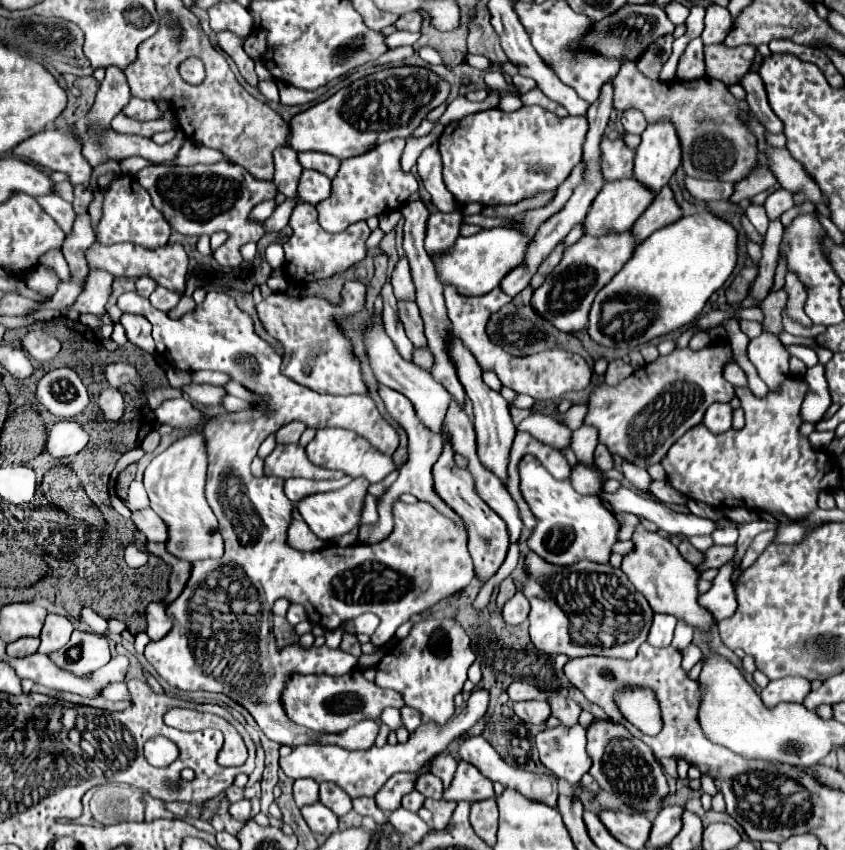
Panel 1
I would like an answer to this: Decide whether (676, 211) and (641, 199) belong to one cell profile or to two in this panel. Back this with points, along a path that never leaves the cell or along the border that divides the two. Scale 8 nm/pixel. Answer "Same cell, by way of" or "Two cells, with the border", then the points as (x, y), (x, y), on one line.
Two cells, with the border (632, 229), (634, 222), (652, 204), (657, 193)

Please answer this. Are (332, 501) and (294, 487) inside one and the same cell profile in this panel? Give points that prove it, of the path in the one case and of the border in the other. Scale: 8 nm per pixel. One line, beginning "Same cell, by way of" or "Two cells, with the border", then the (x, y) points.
Two cells, with the border (295, 505), (306, 496), (311, 496), (314, 494), (324, 492), (331, 492), (346, 487), (348, 484), (350, 484), (350, 482), (352, 482), (353, 479)

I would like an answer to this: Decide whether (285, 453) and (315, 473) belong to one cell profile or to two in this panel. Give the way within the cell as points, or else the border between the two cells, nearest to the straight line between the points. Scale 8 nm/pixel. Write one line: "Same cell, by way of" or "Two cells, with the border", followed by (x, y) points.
Same cell, by way of (299, 462)

